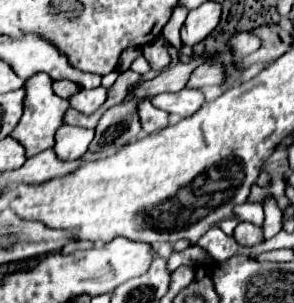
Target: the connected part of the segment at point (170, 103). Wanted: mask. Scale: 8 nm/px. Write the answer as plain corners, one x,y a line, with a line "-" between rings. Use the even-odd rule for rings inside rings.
182,89
178,93
160,93
152,99
152,105
168,111
168,113
176,113
180,117
188,117
192,113
196,113
202,105
204,105
204,95
200,89

